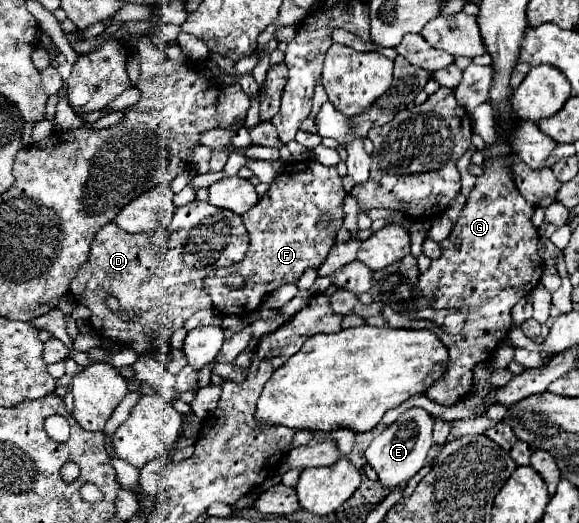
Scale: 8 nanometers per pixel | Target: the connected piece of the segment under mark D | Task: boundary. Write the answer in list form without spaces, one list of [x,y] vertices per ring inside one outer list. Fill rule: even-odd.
[[[194,200],[176,208],[172,226],[166,230],[128,234],[114,222],[102,226],[92,242],[88,260],[70,282],[68,294],[76,304],[84,304],[92,312],[88,322],[100,336],[134,348],[138,354],[152,354],[195,312],[213,308],[210,296],[202,288],[202,280],[214,268],[240,262],[246,250],[248,236],[238,214]],[[108,296],[114,296],[120,308],[136,310],[138,318],[134,322],[120,320],[106,306]]]

